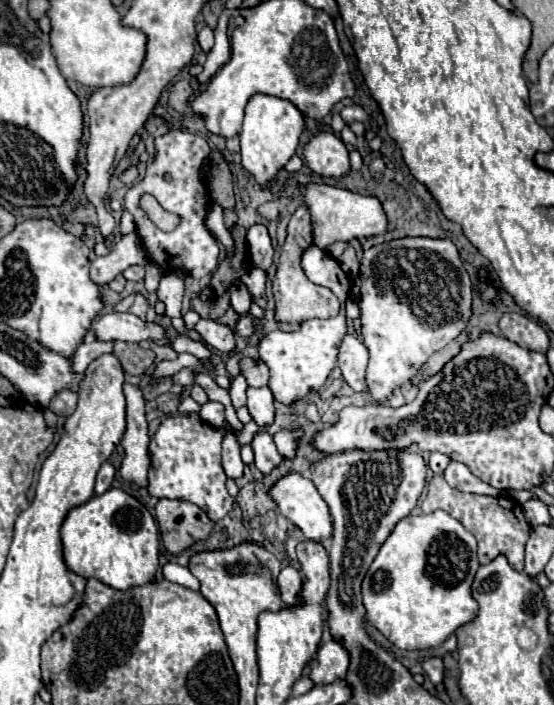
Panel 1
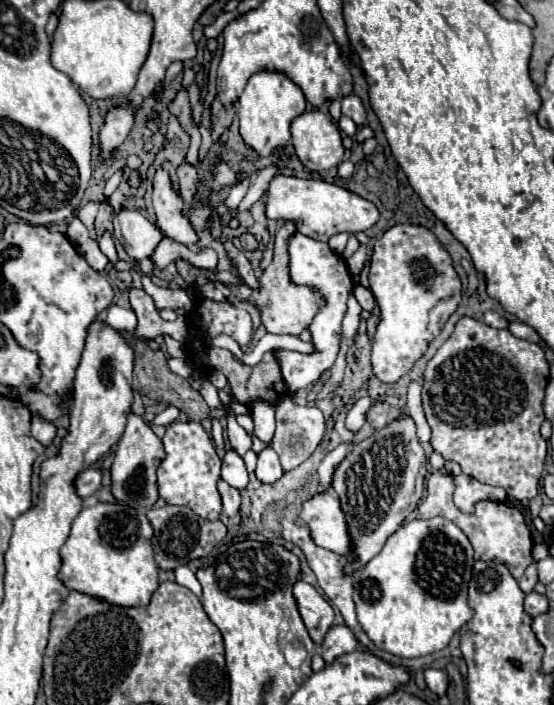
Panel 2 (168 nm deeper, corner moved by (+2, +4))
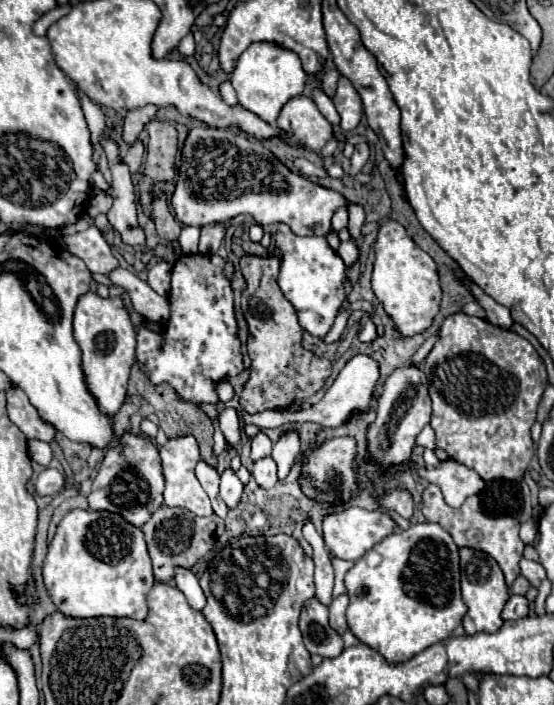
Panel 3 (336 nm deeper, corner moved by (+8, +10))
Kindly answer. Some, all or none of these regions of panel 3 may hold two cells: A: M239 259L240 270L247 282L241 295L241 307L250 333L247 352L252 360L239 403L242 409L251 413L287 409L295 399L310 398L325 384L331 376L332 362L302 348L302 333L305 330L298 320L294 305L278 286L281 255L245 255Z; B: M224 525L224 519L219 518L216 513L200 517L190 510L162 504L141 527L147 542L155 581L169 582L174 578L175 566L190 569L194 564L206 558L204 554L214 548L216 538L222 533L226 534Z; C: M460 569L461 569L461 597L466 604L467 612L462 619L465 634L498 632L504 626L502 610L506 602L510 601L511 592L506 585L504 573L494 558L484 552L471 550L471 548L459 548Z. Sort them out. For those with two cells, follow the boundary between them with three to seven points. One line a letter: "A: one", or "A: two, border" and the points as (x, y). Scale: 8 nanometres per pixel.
A: one
B: one
C: one

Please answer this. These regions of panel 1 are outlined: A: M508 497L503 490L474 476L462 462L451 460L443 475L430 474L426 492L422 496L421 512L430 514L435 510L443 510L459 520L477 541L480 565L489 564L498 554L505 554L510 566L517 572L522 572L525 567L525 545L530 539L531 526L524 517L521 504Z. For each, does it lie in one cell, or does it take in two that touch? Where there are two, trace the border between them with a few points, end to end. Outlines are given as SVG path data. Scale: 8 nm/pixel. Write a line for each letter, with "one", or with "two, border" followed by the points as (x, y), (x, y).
A: two, border (443, 475), (450, 485), (462, 491), (494, 496), (505, 493)

